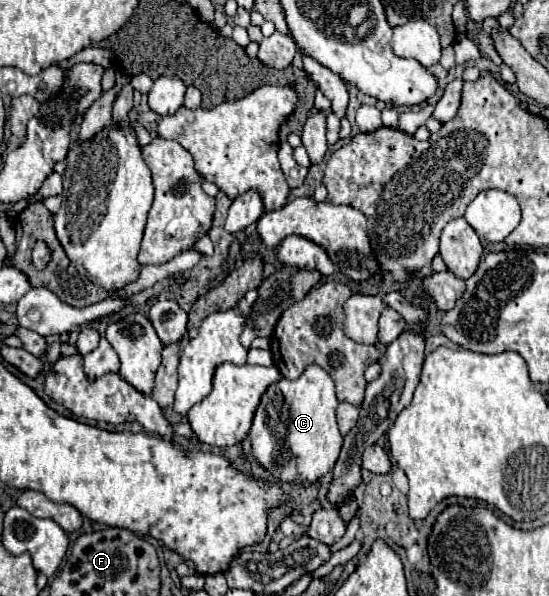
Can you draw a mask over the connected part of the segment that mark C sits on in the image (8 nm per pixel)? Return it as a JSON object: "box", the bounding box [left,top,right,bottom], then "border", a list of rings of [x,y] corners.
{"box":[250,364,342,486],"border":[[[312,364],[298,380],[272,384],[260,400],[252,428],[250,444],[258,464],[274,478],[286,484],[308,486],[334,468],[342,448],[342,436],[336,424],[336,392],[328,372]]]}

